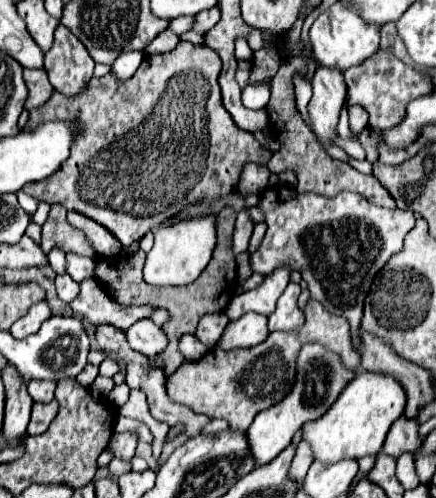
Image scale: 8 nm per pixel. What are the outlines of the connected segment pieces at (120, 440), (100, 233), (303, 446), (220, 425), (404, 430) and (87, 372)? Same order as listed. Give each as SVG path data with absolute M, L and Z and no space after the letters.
M114 432L106 444L106 450L110 450L114 454L114 458L120 458L120 460L130 460L134 456L134 450L136 450L136 444L138 444L138 438L134 432Z
M68 212L68 222L86 234L98 256L114 258L120 254L122 244L118 244L118 240L114 240L114 234L108 232L108 228L102 228L102 224L90 220L88 216L80 216L80 212Z
M302 440L302 442L298 444L298 448L296 448L296 456L294 456L292 464L290 464L290 478L300 482L300 480L306 476L306 472L308 472L308 468L310 468L312 462L314 462L314 460L312 460L310 446L308 446L308 442Z
M212 419L210 424L204 426L202 434L208 434L208 436L214 436L214 434L220 434L229 428L229 424L224 419Z
M400 416L392 426L384 440L384 452L398 458L402 452L416 452L420 446L418 438L418 422L406 420L406 416Z
M88 364L78 376L76 376L76 382L80 384L80 386L90 386L92 382L94 382L94 378L98 376L98 366L94 366L94 364Z

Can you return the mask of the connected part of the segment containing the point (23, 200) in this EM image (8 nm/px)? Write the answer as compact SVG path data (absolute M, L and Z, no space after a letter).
M18 190L16 192L16 196L18 196L18 202L20 202L20 206L32 216L34 214L34 210L38 208L38 200L34 200L32 196L28 196L26 192L22 192L22 190Z

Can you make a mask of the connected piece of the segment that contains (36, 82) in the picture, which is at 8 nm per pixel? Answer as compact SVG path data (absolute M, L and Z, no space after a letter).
M26 68L24 70L24 82L28 86L28 100L26 100L28 110L42 106L54 92L44 68Z

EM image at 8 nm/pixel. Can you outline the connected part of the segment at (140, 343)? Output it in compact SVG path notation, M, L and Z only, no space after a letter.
M140 318L128 330L124 330L124 334L130 348L146 354L148 358L154 358L166 348L166 334L150 318Z

